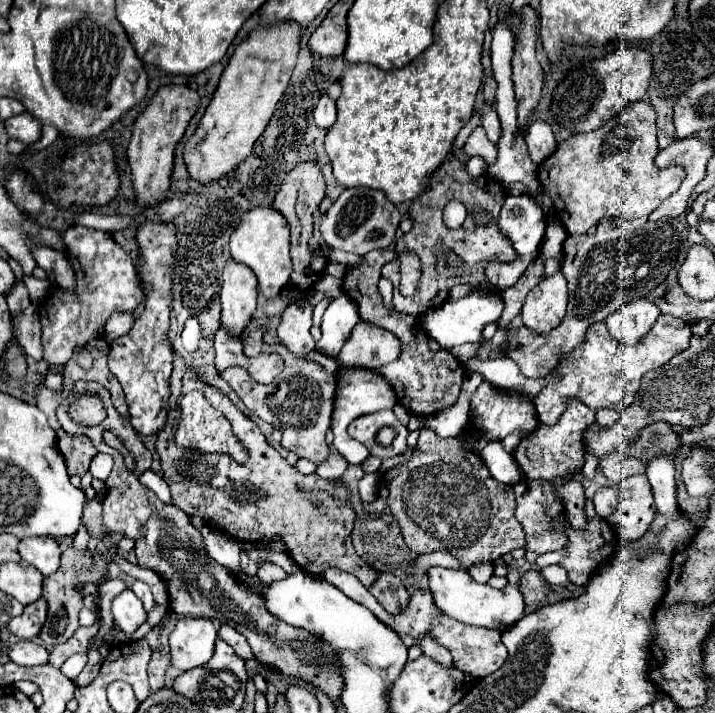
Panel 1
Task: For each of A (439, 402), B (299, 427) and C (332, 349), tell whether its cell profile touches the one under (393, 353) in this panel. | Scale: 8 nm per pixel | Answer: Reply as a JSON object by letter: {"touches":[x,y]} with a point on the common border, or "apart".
{"A":{"touches":[389,331]},"B":{"touches":[334,365]},"C":{"touches":[347,338]}}

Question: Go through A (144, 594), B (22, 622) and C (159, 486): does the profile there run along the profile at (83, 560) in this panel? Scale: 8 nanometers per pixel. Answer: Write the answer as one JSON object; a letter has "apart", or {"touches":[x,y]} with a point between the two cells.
{"A":"apart","B":{"touches":[41,629]},"C":"apart"}

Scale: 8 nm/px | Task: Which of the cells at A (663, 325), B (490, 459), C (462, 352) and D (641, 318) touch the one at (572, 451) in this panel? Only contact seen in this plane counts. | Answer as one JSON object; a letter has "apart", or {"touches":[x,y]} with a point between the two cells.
{"A":{"touches":[564,409]},"B":{"touches":[518,465]},"C":"apart","D":"apart"}

